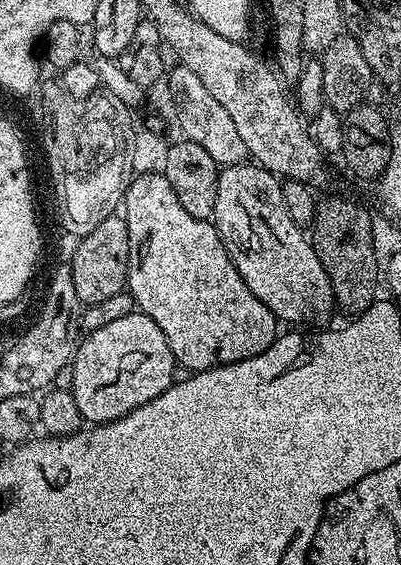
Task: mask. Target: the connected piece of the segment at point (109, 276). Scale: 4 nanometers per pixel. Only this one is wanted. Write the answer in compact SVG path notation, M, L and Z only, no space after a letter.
M111 214L94 232L90 232L75 243L70 259L70 269L74 280L74 292L85 306L99 304L110 296L126 290L128 281L128 261L130 260L130 232L126 220L119 214Z

